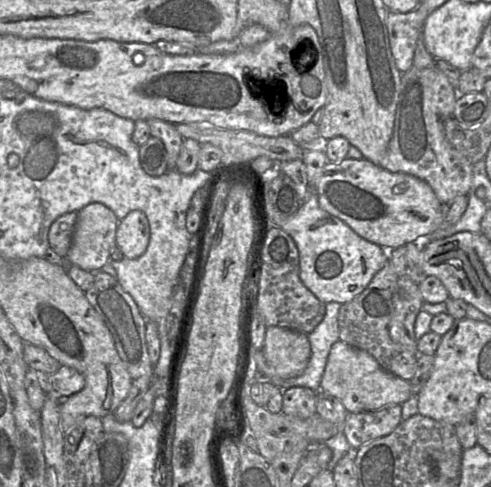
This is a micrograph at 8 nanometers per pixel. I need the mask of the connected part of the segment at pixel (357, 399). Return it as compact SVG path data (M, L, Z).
M342 340L335 342L330 349L320 391L338 398L348 413L380 410L389 405L402 404L411 396L409 381L384 370L367 351Z

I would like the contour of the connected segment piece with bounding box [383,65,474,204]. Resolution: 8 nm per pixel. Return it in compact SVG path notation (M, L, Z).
M435 65L423 69L412 66L401 73L394 130L383 159L383 168L388 171L407 173L427 182L442 204L459 195L468 196L473 180L474 164L445 136L444 121L454 118L458 96L447 76Z

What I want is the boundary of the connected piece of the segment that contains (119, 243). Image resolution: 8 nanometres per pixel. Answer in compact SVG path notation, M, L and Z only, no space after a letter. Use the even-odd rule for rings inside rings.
M140 210L131 211L119 221L116 232L116 246L128 259L137 259L146 251L150 241L150 225Z

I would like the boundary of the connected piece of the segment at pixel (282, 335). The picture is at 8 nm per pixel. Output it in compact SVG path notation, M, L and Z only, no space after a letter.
M277 326L266 328L262 351L270 368L282 379L301 375L311 356L308 334Z

